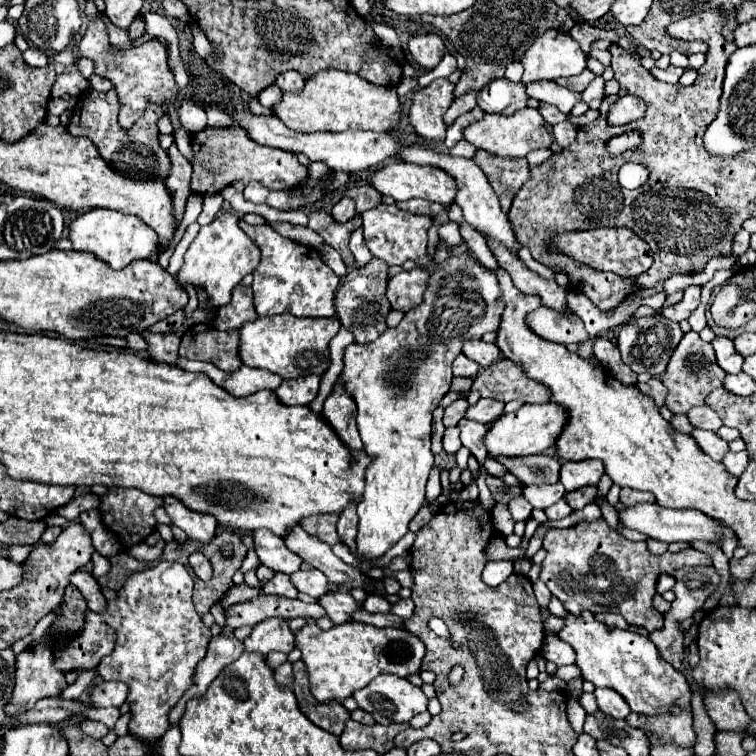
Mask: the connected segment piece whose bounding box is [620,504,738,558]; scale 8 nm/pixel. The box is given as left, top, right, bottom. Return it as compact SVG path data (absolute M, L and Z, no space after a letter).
M640 504L640 506L632 506L632 508L624 508L620 512L620 522L628 528L634 528L650 538L662 540L662 542L694 542L694 540L702 540L702 542L716 542L722 552L732 558L734 548L738 546L738 538L734 534L734 530L730 530L724 522L706 516L700 510L672 510L672 508L664 508L658 504Z

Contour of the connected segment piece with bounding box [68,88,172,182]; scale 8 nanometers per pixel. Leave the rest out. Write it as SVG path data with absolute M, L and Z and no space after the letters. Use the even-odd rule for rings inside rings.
M88 88L86 92L80 94L72 110L68 132L76 138L80 136L90 138L98 148L100 156L104 158L104 162L124 178L166 182L172 164L170 164L170 156L160 148L160 130L158 130L158 120L164 116L164 110L160 106L150 106L144 112L144 116L132 128L126 130L118 124L118 108L120 104L114 88L108 92L96 92Z

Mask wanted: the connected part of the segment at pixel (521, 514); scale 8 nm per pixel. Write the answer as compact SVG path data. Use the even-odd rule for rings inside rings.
M516 496L516 498L512 498L512 502L508 502L508 510L512 514L512 520L520 522L520 520L528 520L532 506L522 496Z

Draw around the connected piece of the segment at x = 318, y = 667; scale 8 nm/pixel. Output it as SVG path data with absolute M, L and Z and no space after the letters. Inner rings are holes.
M348 622L342 626L332 626L330 630L320 630L316 624L306 624L296 632L296 644L302 650L302 660L308 666L310 692L318 702L342 702L356 690L366 688L380 674L396 674L402 678L418 674L422 670L422 658L426 652L424 642L406 630L376 628L362 622Z

